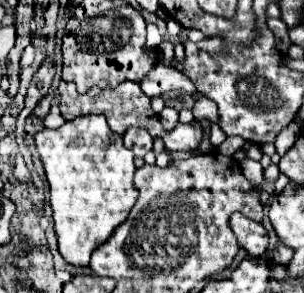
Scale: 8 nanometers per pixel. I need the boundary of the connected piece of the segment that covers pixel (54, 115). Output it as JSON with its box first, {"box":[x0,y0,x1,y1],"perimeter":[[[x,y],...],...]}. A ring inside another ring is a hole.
{"box":[44,90,66,128],"perimeter":[[[54,90],[52,106],[50,106],[48,114],[44,116],[44,126],[46,126],[46,128],[58,128],[58,126],[62,126],[64,122],[66,122],[66,120],[64,120],[64,116],[60,114],[60,94],[58,94],[58,90]]]}

